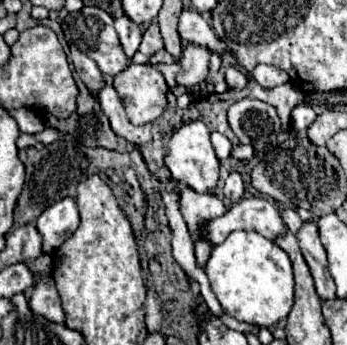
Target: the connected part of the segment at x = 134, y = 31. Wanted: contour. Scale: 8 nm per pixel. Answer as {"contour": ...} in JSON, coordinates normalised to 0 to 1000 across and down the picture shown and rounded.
{"contour":[[[343,49],[331,55],[331,84],[337,84],[337,101],[343,101],[343,119],[366,154],[366,165],[383,165],[383,154],[395,148],[401,125],[406,125],[406,84],[372,61],[372,49]]]}

